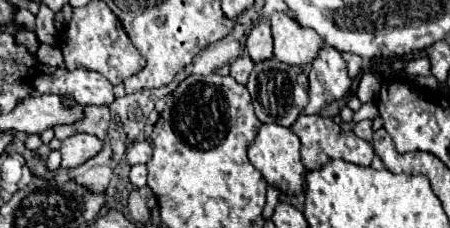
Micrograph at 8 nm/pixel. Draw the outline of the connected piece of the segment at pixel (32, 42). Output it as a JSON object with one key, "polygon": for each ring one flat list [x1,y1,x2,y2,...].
{"polygon":[[29,29,17,31,17,41,19,43,25,43,29,47,29,51,33,51,33,53,39,49,39,39,37,39,35,31,29,31]]}

